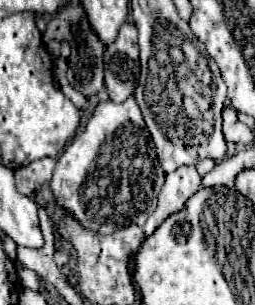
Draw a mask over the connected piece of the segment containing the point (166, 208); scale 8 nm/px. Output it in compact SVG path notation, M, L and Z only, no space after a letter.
M185 165L185 167L179 167L173 173L169 173L165 177L165 185L159 193L157 209L143 226L145 235L150 236L163 223L165 217L169 217L175 211L181 211L185 201L199 189L199 183L201 183L201 177L199 177L195 165Z

